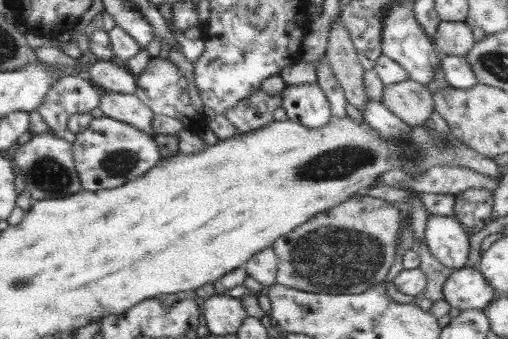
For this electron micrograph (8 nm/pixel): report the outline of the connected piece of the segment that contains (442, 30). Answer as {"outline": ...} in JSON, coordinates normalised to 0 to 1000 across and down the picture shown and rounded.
{"outline":[[[866,62],[854,127],[868,159],[915,171],[935,127],[929,86],[915,65]]]}

